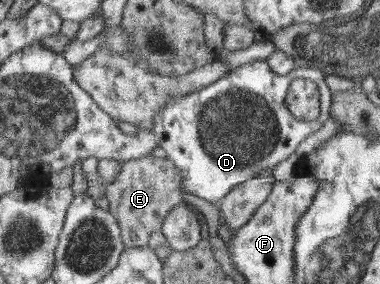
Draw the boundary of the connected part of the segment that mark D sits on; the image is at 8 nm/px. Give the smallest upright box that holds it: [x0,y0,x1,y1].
[153,60,335,206]

